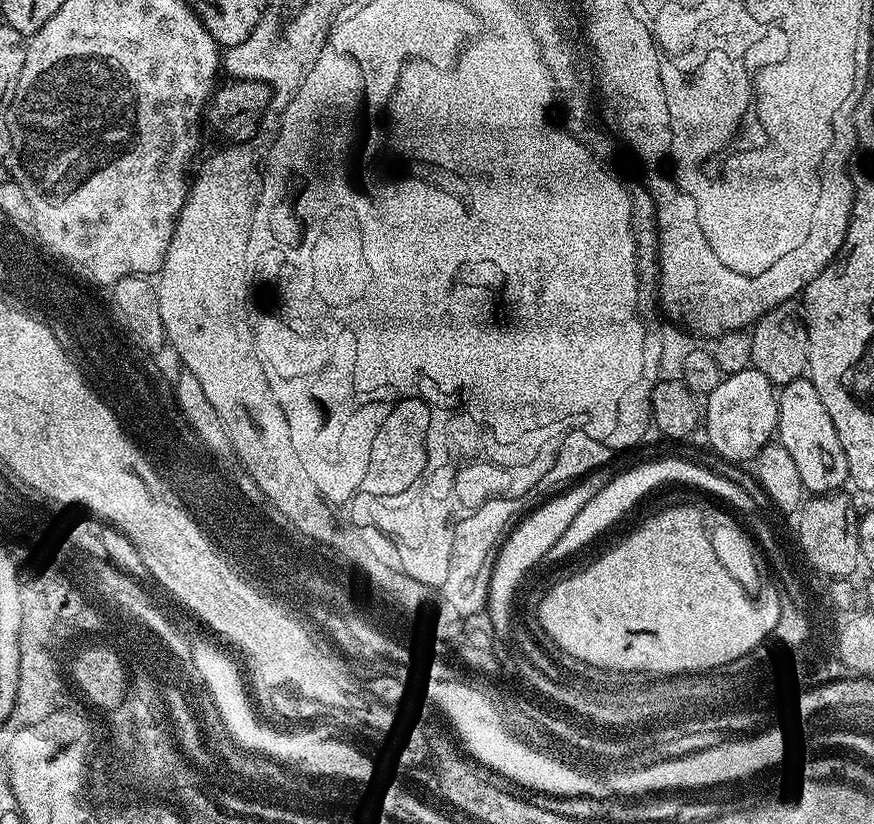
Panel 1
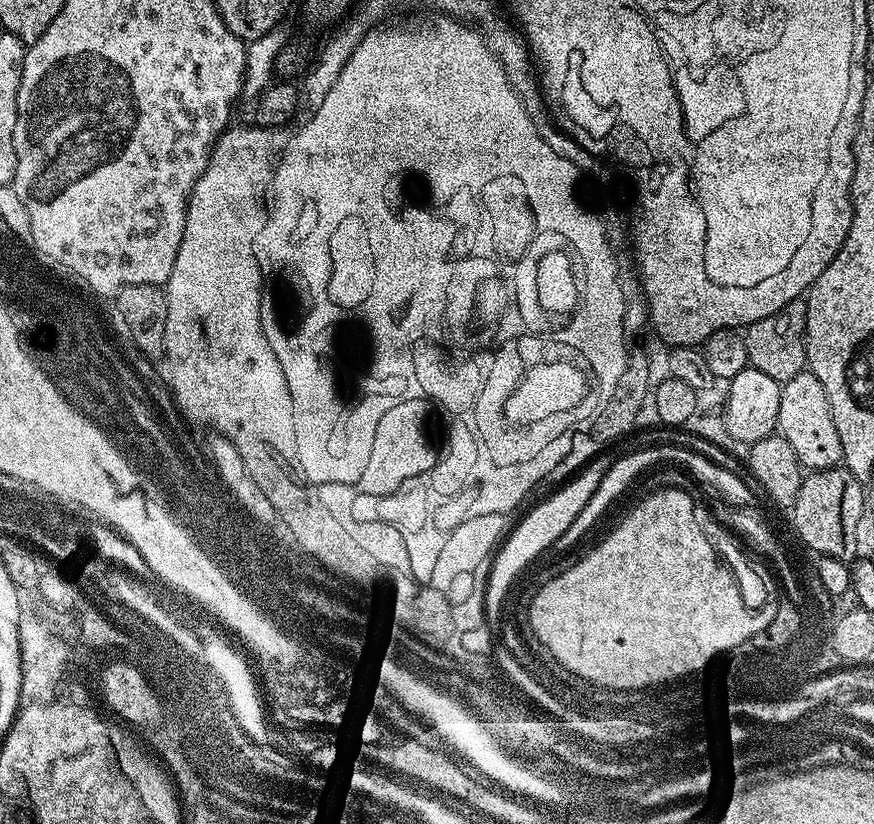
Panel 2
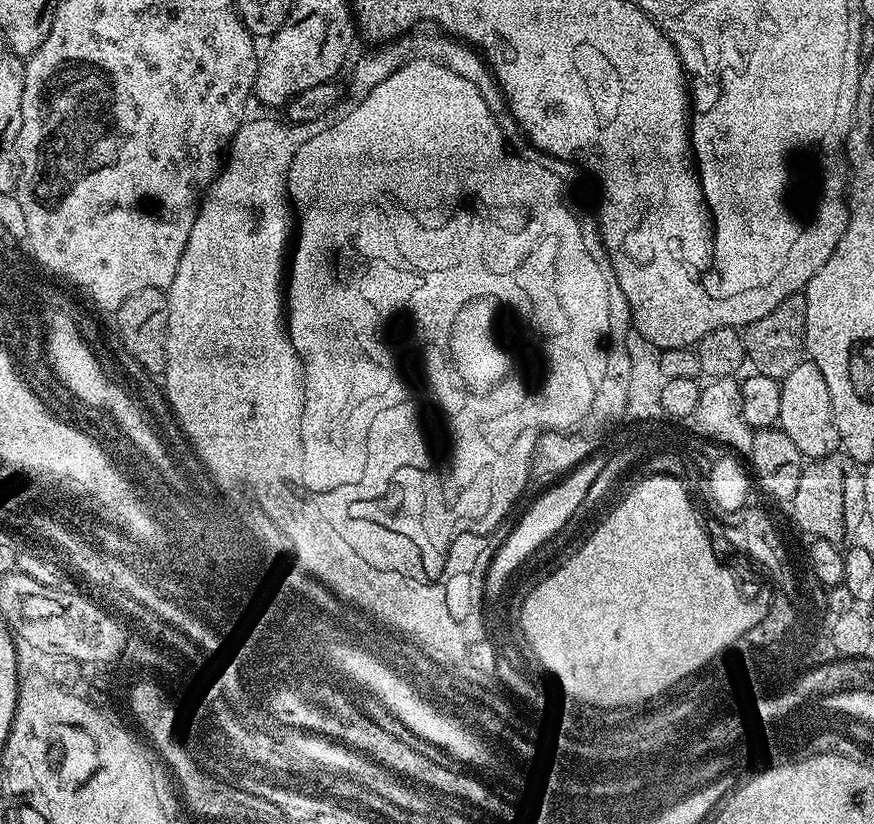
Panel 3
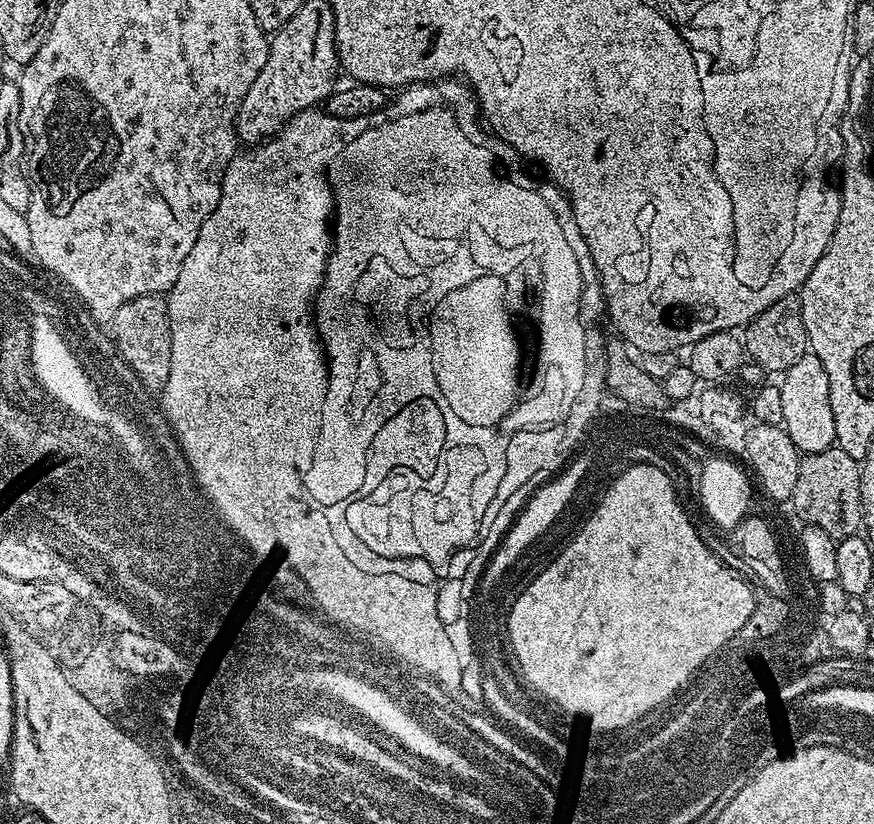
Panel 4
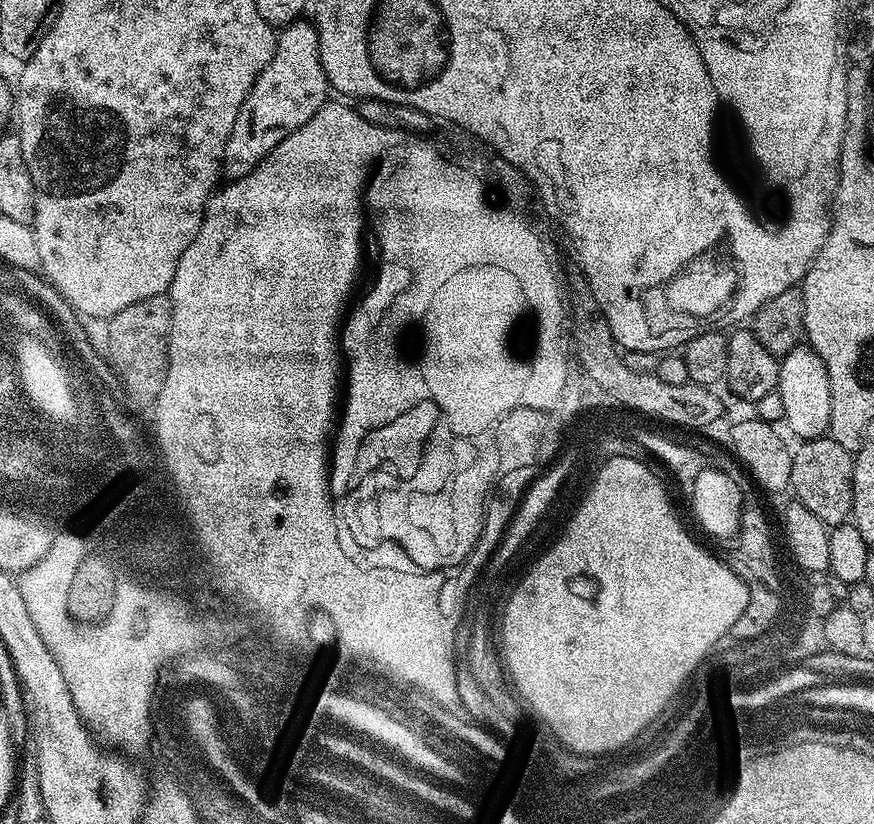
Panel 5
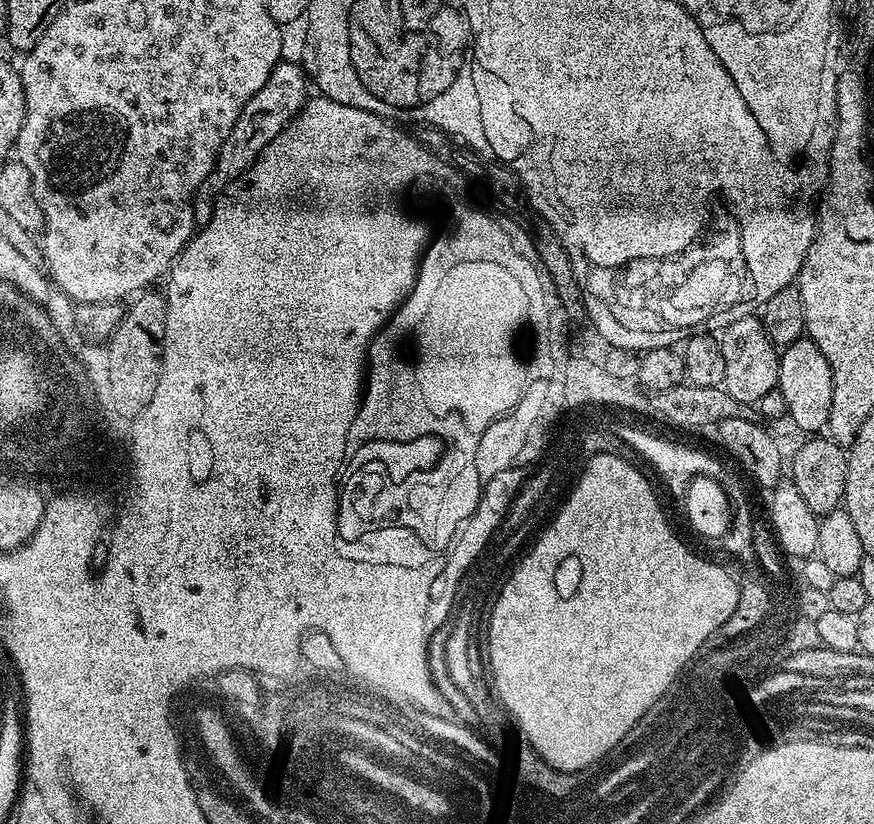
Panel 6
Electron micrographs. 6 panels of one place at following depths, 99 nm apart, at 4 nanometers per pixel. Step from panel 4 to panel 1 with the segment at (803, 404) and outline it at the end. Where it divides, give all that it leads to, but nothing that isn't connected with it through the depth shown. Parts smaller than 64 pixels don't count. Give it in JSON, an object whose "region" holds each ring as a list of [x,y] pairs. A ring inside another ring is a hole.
{"region":[[[801,378],[783,385],[778,392],[778,403],[778,442],[789,452],[790,458],[794,458],[794,466],[798,469],[798,478],[802,478],[805,493],[823,494],[843,489],[843,484],[849,483],[846,450],[811,380]]]}

